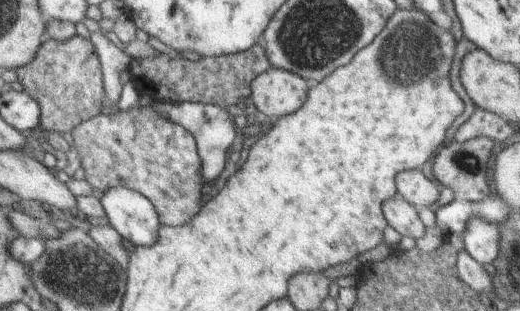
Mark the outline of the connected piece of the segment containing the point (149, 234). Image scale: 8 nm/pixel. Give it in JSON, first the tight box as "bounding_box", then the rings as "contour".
{"bounding_box":[98,187,160,247],"contour":[[[110,187],[98,197],[107,225],[137,247],[150,247],[158,241],[160,221],[154,204],[128,187]]]}

